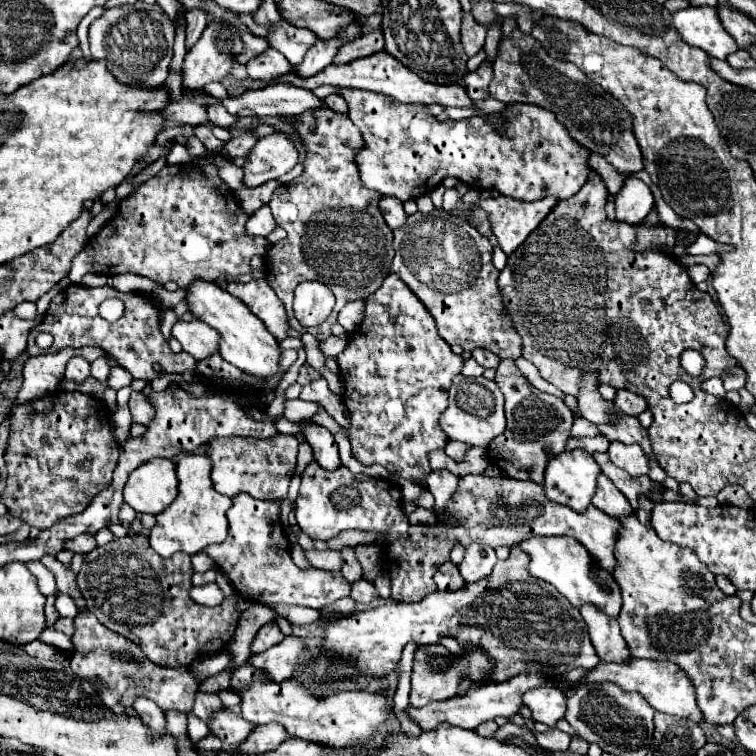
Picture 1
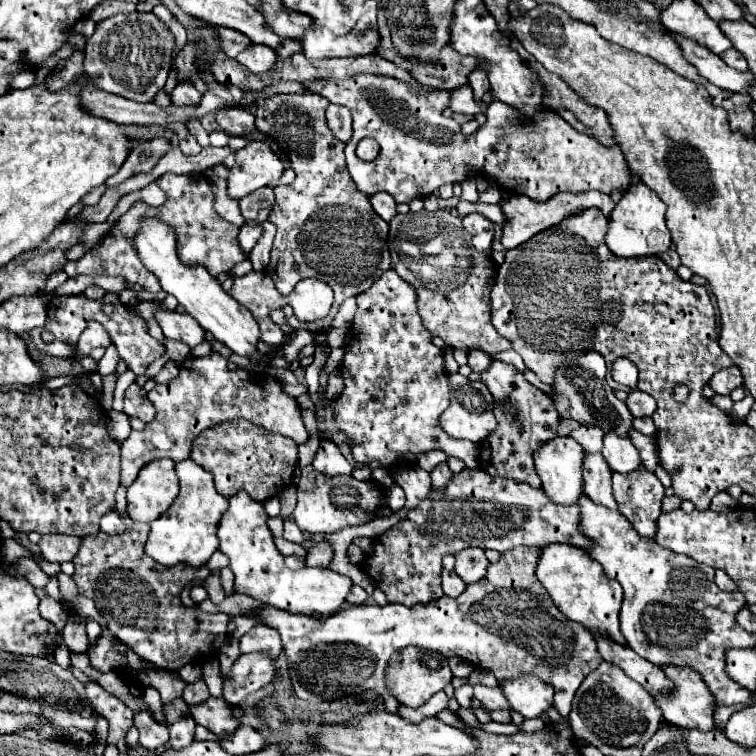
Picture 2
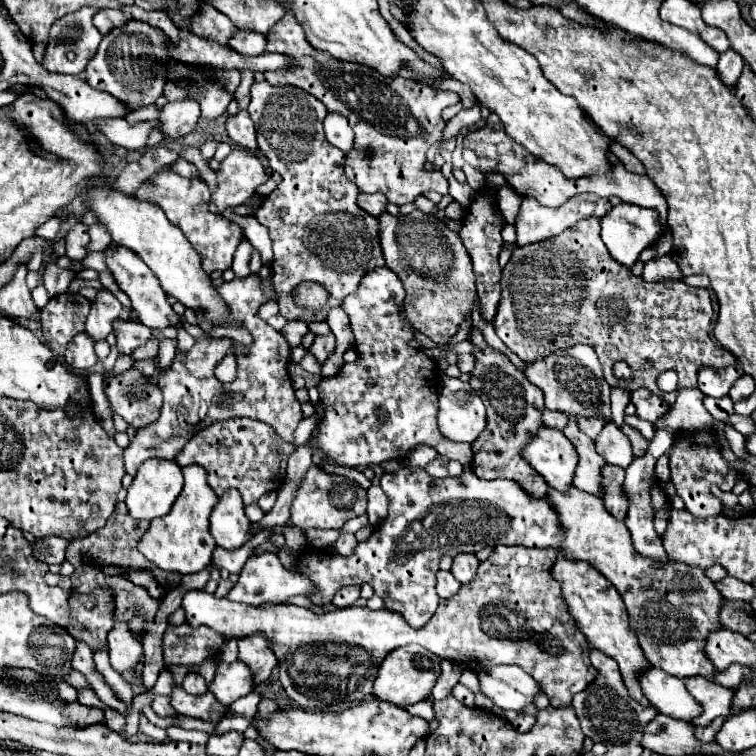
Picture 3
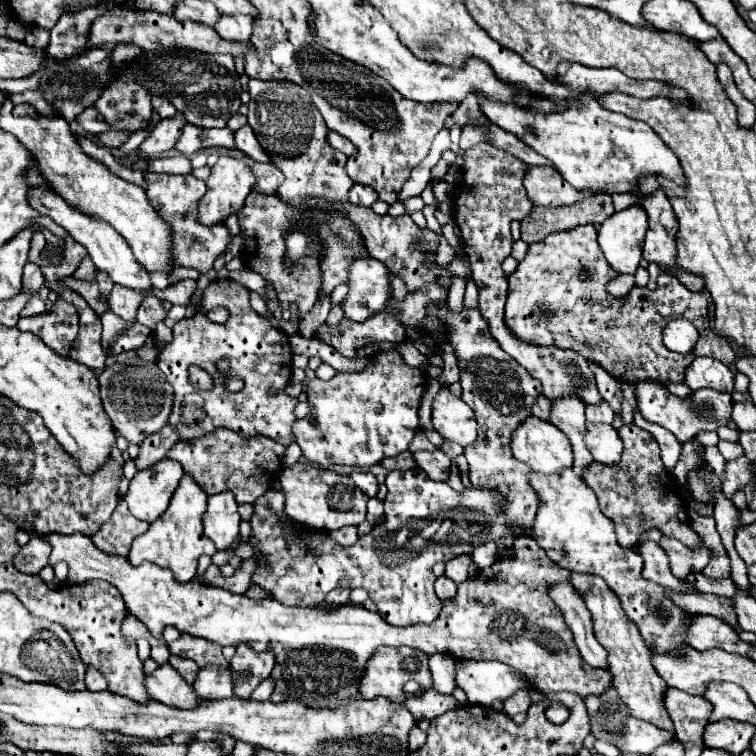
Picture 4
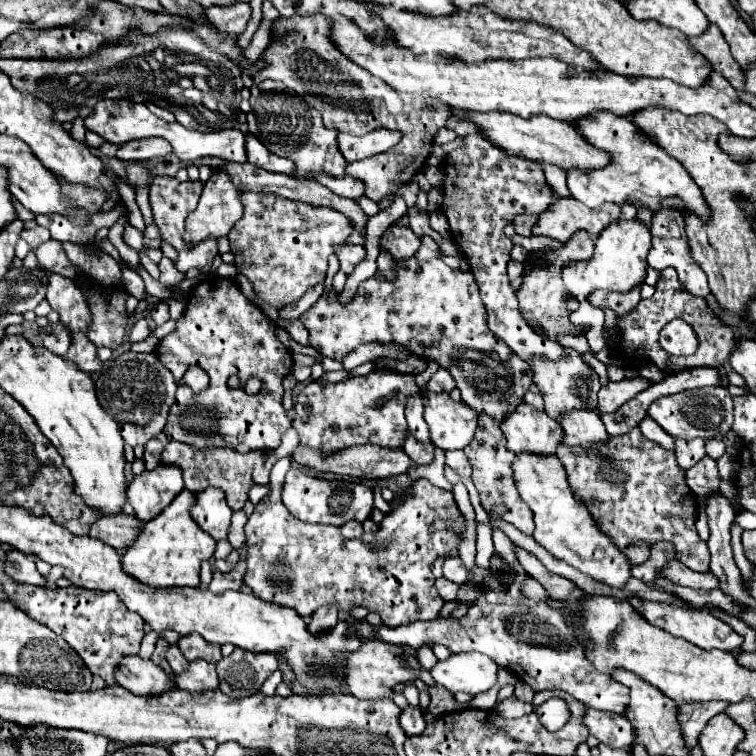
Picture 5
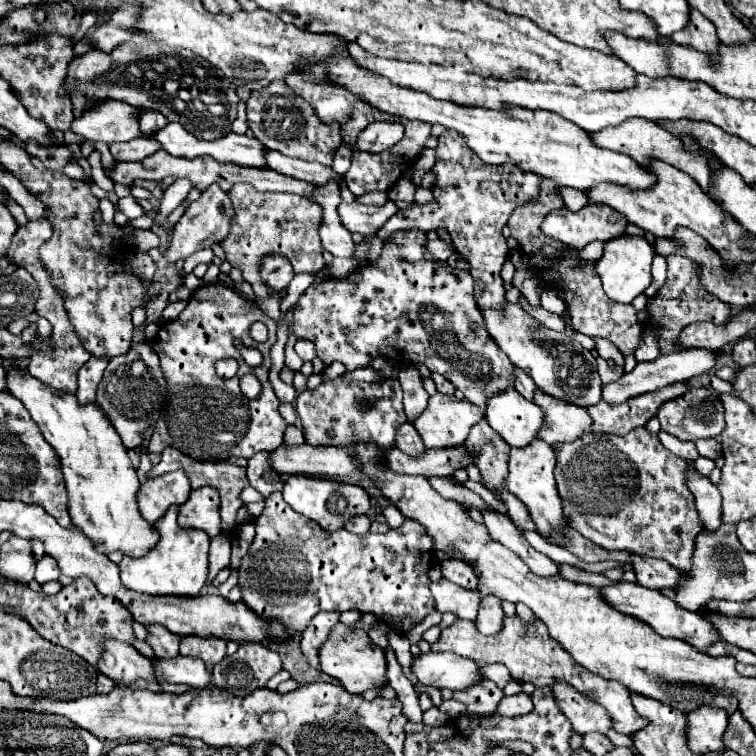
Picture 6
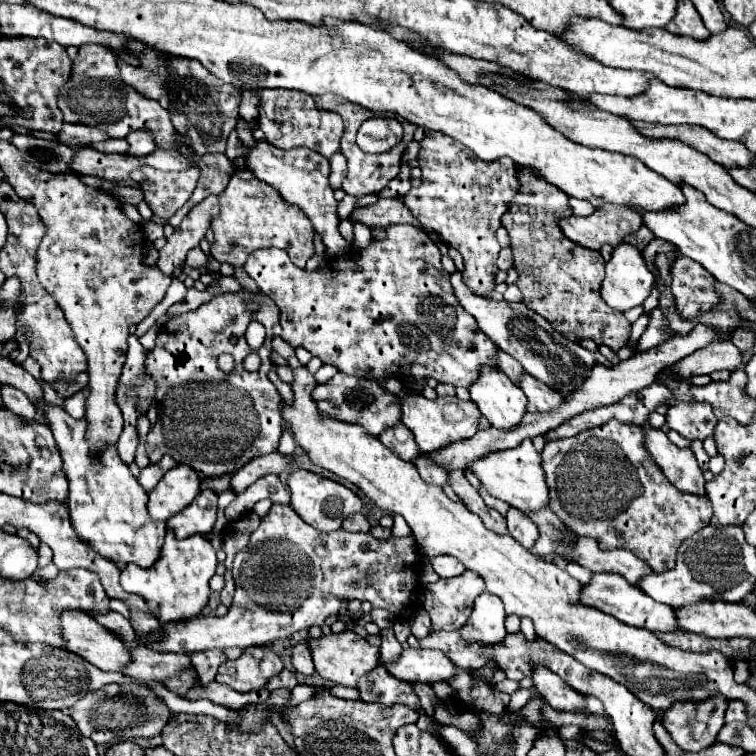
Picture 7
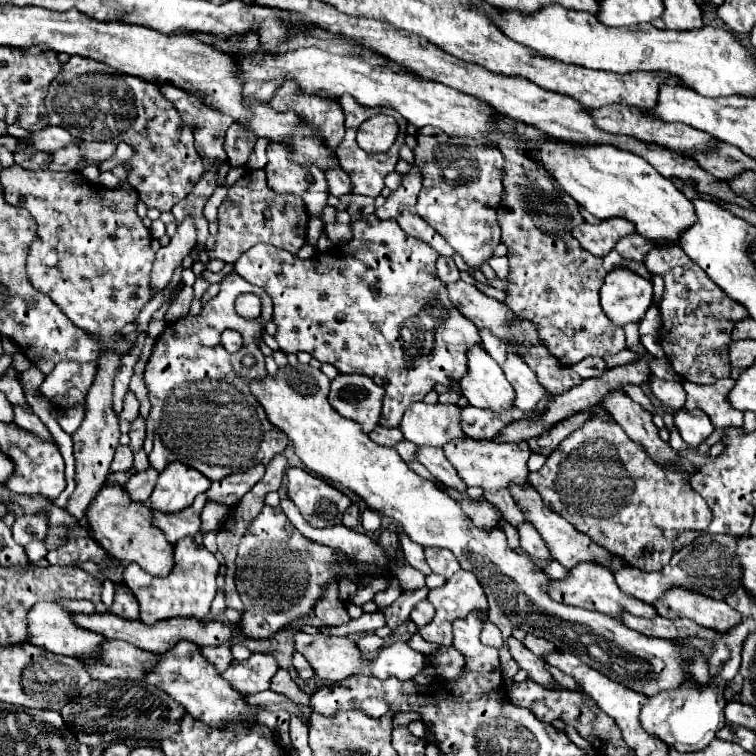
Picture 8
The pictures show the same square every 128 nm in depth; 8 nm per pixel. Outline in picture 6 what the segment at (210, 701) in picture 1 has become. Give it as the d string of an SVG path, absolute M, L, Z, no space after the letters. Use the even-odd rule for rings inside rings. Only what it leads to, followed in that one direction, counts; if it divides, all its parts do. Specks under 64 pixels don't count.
M150 624L146 628L148 628L146 642L152 646L156 658L176 658L178 656L178 644L180 644L178 636L174 636L172 632L166 632L166 628L158 624Z

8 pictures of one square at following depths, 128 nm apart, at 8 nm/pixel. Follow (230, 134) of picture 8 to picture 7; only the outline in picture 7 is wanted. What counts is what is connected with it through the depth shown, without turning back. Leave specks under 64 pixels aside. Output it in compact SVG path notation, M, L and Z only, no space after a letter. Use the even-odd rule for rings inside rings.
M244 90L240 100L240 118L244 118L252 128L258 124L258 104L260 96L254 90Z

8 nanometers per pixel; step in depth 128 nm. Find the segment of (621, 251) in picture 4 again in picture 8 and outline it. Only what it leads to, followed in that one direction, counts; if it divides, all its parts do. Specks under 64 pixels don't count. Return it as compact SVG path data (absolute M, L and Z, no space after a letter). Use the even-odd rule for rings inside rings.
M618 268L606 276L600 306L616 326L626 326L628 322L638 324L652 306L652 284L630 270Z

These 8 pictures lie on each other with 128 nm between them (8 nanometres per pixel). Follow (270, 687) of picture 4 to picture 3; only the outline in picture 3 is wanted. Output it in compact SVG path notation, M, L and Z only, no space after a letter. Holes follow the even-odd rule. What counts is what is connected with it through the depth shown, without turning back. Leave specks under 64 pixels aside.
M250 692L250 696L242 696L242 698L238 698L238 700L232 704L232 710L234 710L236 714L240 714L242 718L250 720L250 718L256 714L256 710L258 710L260 700L262 700L262 694L258 694L258 692Z

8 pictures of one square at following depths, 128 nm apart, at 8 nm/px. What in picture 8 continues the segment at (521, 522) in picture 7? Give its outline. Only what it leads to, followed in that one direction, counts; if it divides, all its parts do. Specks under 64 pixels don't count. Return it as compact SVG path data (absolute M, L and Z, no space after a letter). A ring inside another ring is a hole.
M524 522L518 526L518 532L520 532L520 542L522 542L522 550L532 556L532 558L538 558L538 560L550 560L550 550L546 548L546 542L542 540L542 536L538 534L538 530Z

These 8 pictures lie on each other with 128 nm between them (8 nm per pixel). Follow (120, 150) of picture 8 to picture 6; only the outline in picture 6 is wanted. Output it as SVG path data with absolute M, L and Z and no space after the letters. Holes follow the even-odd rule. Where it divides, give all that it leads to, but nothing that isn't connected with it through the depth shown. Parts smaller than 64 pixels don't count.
M150 110L150 112L144 112L140 118L140 132L142 132L142 136L154 136L166 124L168 124L168 120L160 112Z

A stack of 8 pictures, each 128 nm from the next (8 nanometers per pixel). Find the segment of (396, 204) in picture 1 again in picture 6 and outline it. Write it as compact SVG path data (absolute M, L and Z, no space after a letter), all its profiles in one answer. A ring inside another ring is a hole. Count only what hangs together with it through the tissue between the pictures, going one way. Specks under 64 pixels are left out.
M274 150L266 152L266 160L268 160L268 166L272 170L286 174L286 176L292 176L292 178L298 178L298 180L306 180L306 182L316 184L316 186L322 186L328 180L336 180L338 184L342 184L342 180L330 168L326 168L318 162L288 158L288 156L282 156L280 152L274 152Z

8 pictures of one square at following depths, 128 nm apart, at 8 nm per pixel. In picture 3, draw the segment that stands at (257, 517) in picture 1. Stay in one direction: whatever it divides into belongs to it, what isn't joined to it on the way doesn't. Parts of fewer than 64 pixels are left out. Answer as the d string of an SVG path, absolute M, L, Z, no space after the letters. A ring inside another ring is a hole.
M226 490L212 514L210 514L210 534L216 540L216 546L226 550L240 548L248 536L250 520L244 516L244 504L238 490ZM264 552L260 556L252 556L242 572L240 580L236 586L228 592L228 598L232 602L244 602L244 604L284 604L286 598L296 596L296 594L312 594L316 592L314 584L310 584L310 578L296 574L296 572L286 572L286 568L280 564L278 556L272 552Z

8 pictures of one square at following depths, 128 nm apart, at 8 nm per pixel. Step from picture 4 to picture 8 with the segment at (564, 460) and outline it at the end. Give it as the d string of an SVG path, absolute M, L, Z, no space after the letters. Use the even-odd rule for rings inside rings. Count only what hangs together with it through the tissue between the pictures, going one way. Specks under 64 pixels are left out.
M480 344L470 346L466 352L468 372L460 380L462 394L472 406L492 410L496 414L508 412L514 402L514 388L506 380L502 368L494 364Z

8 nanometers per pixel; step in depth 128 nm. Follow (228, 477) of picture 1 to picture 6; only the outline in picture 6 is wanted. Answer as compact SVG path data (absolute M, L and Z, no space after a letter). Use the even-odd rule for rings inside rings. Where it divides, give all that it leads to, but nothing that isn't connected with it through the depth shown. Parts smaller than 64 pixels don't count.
M166 448L162 452L162 460L152 466L152 470L146 474L146 478L154 478L154 476L162 476L166 472L174 472L174 470L184 470L192 482L192 488L202 488L202 486L214 486L218 492L220 492L220 518L222 518L222 532L224 534L230 534L232 528L234 528L234 522L236 522L236 512L238 508L242 506L242 500L238 498L240 492L248 486L248 478L246 478L246 466L248 466L248 460L246 458L230 458L230 460L224 460L224 462L198 462L190 456L184 456L182 452L178 452L176 448Z

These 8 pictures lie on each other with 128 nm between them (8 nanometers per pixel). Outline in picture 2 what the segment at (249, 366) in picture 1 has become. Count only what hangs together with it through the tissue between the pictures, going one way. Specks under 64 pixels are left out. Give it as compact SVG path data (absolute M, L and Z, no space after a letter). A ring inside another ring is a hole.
M142 218L140 230L136 232L132 244L142 264L160 280L162 290L166 290L166 294L172 294L178 300L178 304L182 304L186 312L202 328L212 332L214 338L220 340L224 346L228 346L234 354L248 356L256 352L256 344L260 340L260 328L254 316L246 308L242 308L242 304L238 304L230 294L226 294L218 284L218 280L212 278L204 266L182 264L176 252L174 230L168 224L164 224L158 218Z

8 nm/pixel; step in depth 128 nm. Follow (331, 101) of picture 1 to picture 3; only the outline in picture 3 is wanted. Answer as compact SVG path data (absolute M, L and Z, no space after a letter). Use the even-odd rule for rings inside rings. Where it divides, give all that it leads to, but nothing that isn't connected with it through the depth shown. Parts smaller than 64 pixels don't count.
M328 114L326 120L324 120L324 134L326 134L326 140L332 146L340 148L342 152L350 152L350 148L352 148L352 128L346 122L344 116Z

